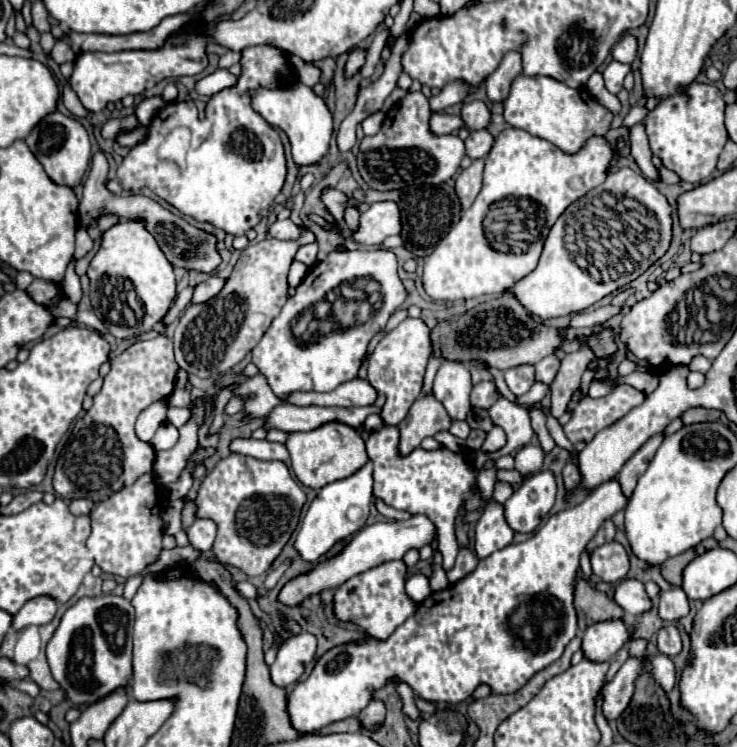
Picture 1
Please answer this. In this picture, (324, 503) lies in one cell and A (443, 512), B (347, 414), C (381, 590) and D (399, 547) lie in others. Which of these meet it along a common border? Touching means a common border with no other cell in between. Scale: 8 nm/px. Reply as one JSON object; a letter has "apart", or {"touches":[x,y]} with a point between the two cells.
{"A":{"touches":[372,477]},"B":"apart","C":"apart","D":{"touches":[354,533]}}

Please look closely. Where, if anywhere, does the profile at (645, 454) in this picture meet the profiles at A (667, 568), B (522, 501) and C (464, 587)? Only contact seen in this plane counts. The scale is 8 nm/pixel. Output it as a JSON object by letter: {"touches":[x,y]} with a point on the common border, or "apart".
{"A":"apart","B":"apart","C":{"touches":[621,488]}}

